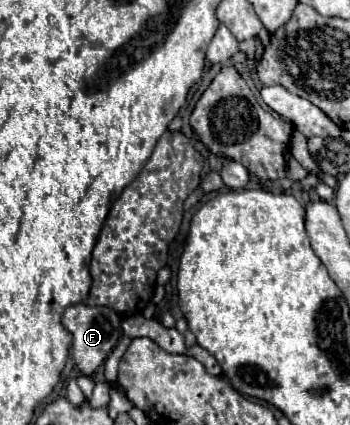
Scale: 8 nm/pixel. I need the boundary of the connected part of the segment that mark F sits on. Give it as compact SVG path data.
M84 303L72 305L62 315L62 325L72 333L72 357L82 375L92 375L112 353L120 339L120 317L106 307L88 307Z

